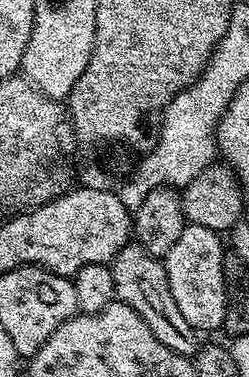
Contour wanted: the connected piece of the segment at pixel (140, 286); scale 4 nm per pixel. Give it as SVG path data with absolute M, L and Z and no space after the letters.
M130 244L124 246L111 263L115 280L116 301L127 304L155 332L155 340L159 344L167 344L171 352L186 356L196 355L199 349L198 331L187 324L187 319L179 313L175 304L175 296L171 296L171 284L167 284L167 272L162 259L152 258L141 246Z

